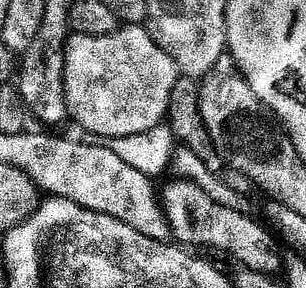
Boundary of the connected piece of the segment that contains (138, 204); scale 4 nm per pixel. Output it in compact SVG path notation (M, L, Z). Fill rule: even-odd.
M87 143L81 153L77 153L77 161L73 161L73 181L69 181L69 189L65 189L65 177L61 177L61 181L53 181L53 185L61 189L61 197L75 203L80 209L113 217L153 241L164 242L165 236L170 236L170 225L162 202L158 196L156 199L151 194L150 178L127 167L119 155L107 147L96 149L93 143Z

